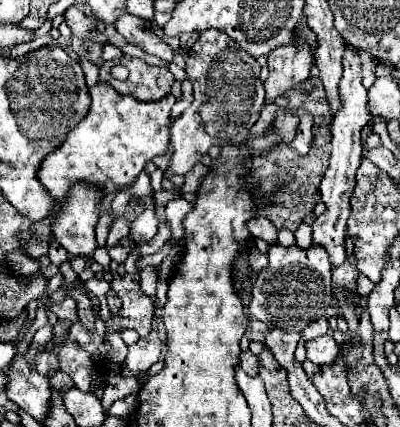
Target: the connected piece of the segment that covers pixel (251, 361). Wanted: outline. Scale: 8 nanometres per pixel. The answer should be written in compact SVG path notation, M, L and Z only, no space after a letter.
M245 351L245 353L241 353L241 367L245 369L245 373L247 375L257 375L257 367L259 367L259 361L257 361L257 357L251 353L251 351Z

